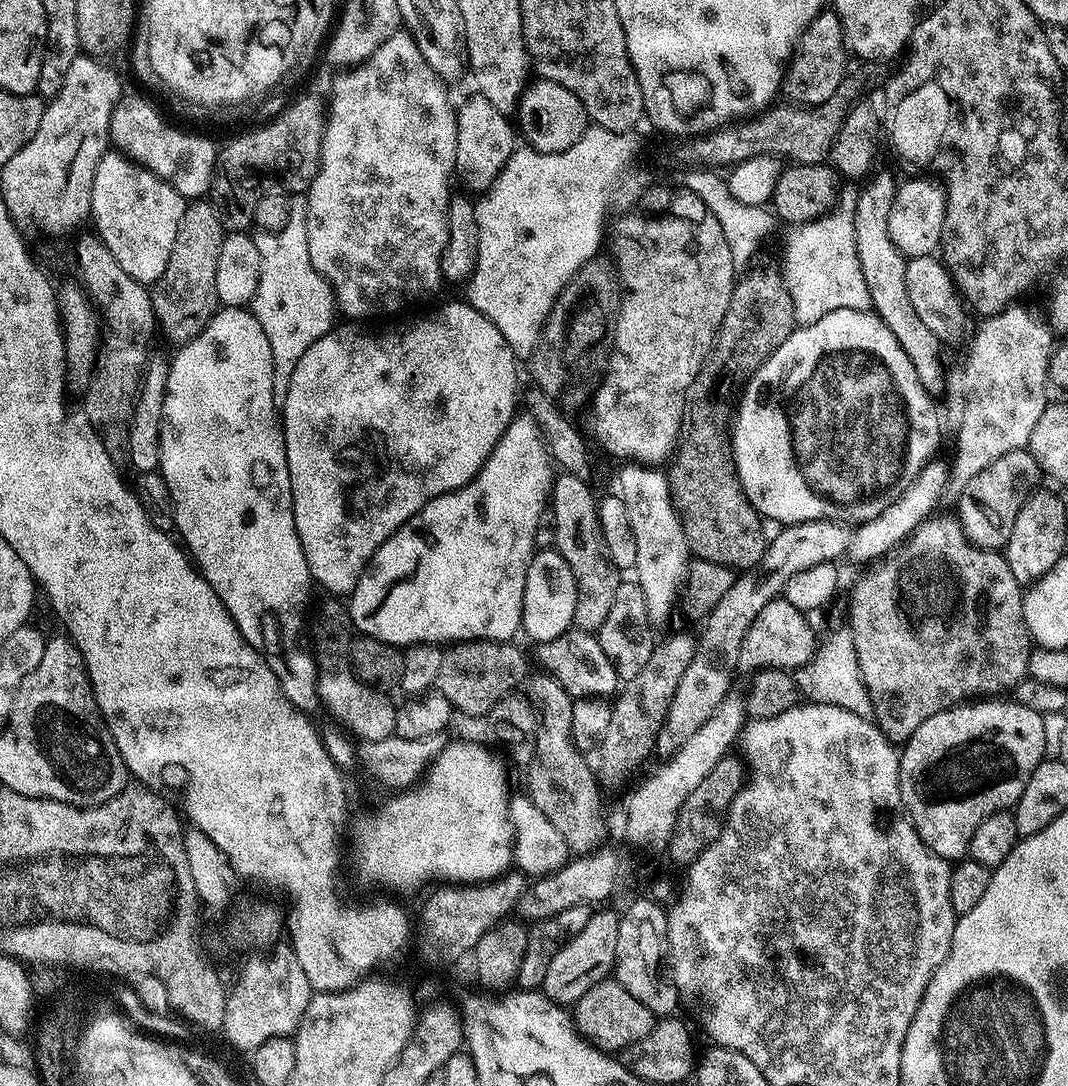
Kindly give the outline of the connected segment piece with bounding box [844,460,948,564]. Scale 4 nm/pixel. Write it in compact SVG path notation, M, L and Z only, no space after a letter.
M933 460L920 471L915 482L908 487L907 491L886 508L877 518L870 519L864 524L851 529L845 559L856 564L866 564L879 561L888 553L891 553L898 545L901 545L908 537L931 517L937 502L941 501L945 486L948 484L948 468L939 460Z

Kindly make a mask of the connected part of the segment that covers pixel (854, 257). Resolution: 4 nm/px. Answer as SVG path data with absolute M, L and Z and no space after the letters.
M841 191L835 209L827 216L811 220L809 224L789 227L784 240L784 285L788 287L794 302L797 325L818 322L834 310L869 311L872 307L870 286L862 276L862 262L859 261L854 218L856 217L855 191Z

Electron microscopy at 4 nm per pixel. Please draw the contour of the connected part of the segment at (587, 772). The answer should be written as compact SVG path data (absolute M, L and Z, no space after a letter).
M547 674L533 675L526 684L526 694L538 716L536 747L532 769L528 772L529 800L546 814L550 826L566 838L569 849L576 854L592 854L603 845L608 836L604 821L604 808L600 805L601 785L594 775L594 768L587 764L585 753L572 742L572 701L568 691Z

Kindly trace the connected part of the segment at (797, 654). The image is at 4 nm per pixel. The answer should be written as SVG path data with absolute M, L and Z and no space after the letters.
M777 598L766 602L762 606L758 618L750 622L750 630L746 630L746 638L742 638L742 650L740 651L740 668L755 673L762 668L783 668L795 670L800 668L807 660L816 654L818 639L816 632L808 625L809 617L799 612L790 602L783 598Z

